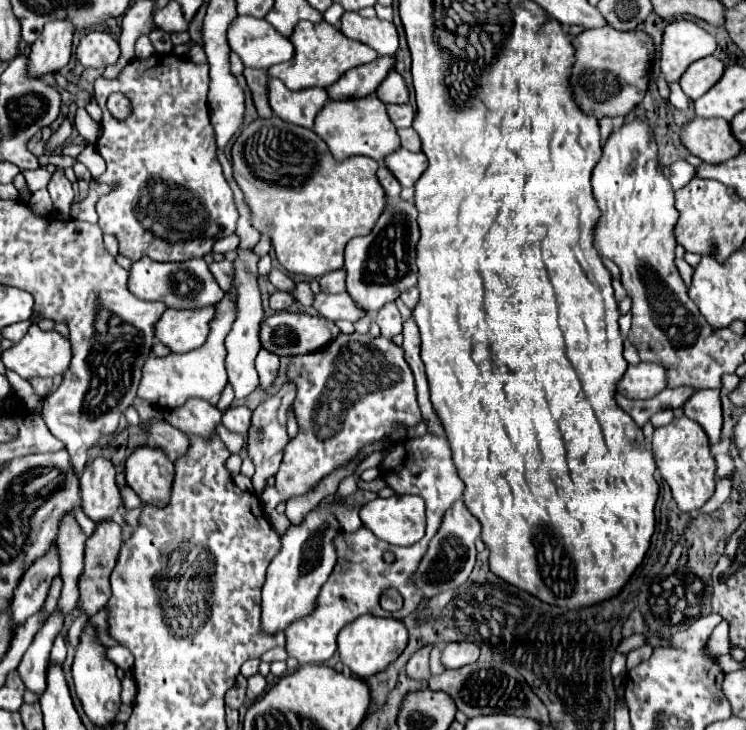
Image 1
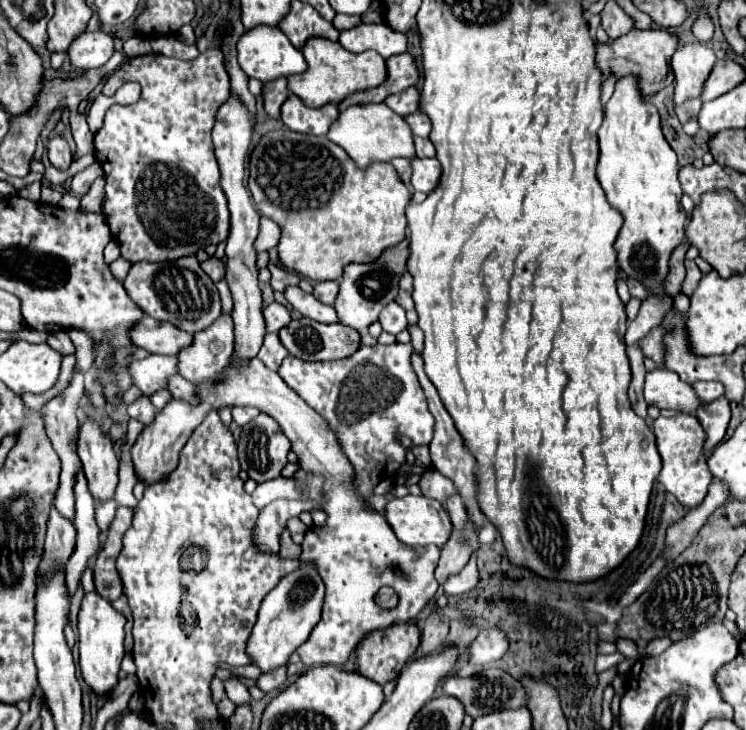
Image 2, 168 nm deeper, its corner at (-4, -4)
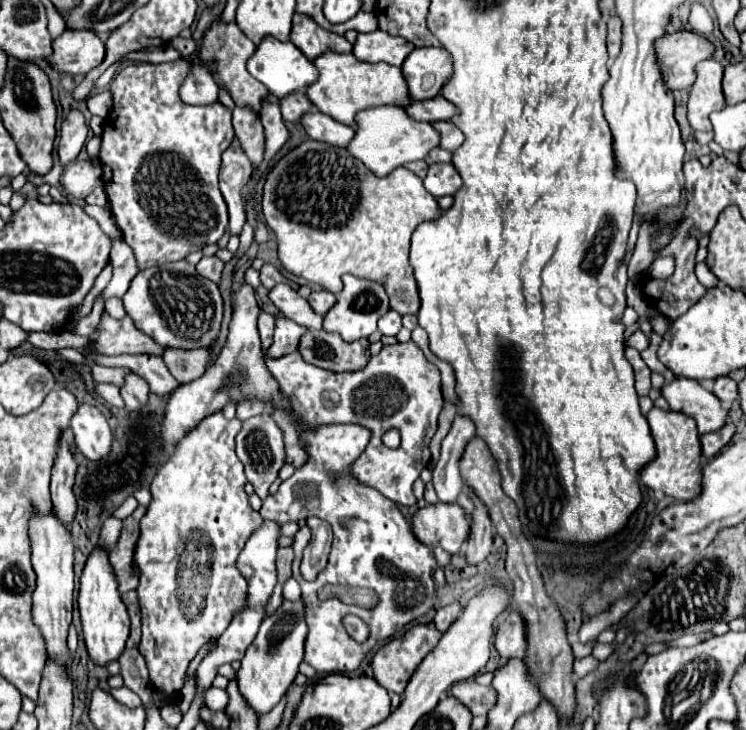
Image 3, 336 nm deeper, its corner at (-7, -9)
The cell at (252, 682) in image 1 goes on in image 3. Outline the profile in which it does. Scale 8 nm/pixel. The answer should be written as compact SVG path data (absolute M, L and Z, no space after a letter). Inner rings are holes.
M209 688L205 694L205 706L209 710L223 710L223 706L227 706L227 692L221 688Z

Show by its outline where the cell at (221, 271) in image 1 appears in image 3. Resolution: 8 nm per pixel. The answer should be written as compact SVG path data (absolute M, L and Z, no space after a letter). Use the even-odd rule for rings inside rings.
M203 256L195 268L197 268L197 274L199 274L199 276L209 278L209 280L213 280L213 282L219 282L219 280L221 280L221 270L223 270L223 266L225 266L225 264L223 264L217 256Z

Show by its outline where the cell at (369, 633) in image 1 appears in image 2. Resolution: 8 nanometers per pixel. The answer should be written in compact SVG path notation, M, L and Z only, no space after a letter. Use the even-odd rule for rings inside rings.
M398 623L388 629L374 629L364 637L356 647L356 663L358 663L358 673L372 679L378 685L384 685L392 679L398 677L402 671L404 663L408 657L412 657L420 645L420 629L414 623Z

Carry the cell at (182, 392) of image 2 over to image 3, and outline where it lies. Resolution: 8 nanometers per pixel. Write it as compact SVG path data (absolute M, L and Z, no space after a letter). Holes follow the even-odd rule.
M121 354L95 358L95 362L105 366L121 366L129 368L131 372L137 372L141 378L149 382L149 388L155 394L169 394L179 386L179 382L169 374L169 370L157 354Z

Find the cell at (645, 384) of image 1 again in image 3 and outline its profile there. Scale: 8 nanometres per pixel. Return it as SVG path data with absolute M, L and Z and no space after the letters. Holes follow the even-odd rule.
M675 378L671 384L661 388L661 394L669 402L671 410L695 418L699 434L719 430L727 424L729 412L721 406L719 398L695 380Z

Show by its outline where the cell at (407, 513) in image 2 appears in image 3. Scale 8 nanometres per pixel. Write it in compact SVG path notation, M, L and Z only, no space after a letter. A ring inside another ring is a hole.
M443 502L429 504L417 510L417 514L413 516L415 536L427 546L441 546L449 554L457 554L463 548L463 544L469 538L469 530L471 530L471 518L465 514L465 510L459 504L443 504Z

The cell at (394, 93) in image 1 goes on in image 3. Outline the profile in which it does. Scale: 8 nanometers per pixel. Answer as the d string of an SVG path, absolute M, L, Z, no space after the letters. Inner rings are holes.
M441 94L431 100L417 100L407 108L407 114L415 120L423 122L439 122L439 120L451 120L459 110L451 106L449 100L445 100Z

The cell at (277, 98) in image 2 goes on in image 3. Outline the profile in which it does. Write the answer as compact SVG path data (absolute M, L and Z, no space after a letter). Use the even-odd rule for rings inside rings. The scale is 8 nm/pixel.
M299 90L299 94L291 94L291 98L283 98L283 102L281 102L281 112L283 112L285 122L299 122L301 116L305 116L307 112L313 112L313 110L315 110L315 106L303 90Z

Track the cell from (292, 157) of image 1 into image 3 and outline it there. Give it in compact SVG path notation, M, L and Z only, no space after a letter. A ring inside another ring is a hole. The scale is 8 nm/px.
M303 142L301 146L297 146L293 152L289 152L285 158L281 158L267 174L267 180L265 180L265 186L263 186L263 202L261 202L261 210L263 210L263 216L265 216L265 224L273 230L275 234L275 240L277 240L277 246L279 246L279 260L281 264L285 266L285 270L289 270L291 274L299 276L299 278L305 278L307 282L315 282L319 284L321 288L333 292L333 294L339 294L343 284L341 284L341 276L343 274L355 274L357 278L363 278L363 280L373 280L373 282L379 282L387 288L387 294L389 294L389 304L391 304L391 310L399 312L399 314L417 314L419 310L419 288L417 288L417 282L415 282L415 276L413 276L413 268L409 264L409 240L411 240L411 234L413 230L421 224L421 222L427 222L427 220L437 220L441 216L441 210L439 210L439 204L437 200L425 190L423 186L423 180L419 176L415 176L413 172L405 170L405 168L397 168L393 170L389 176L385 178L379 178L375 174L371 174L367 170L367 166L363 166L363 162L359 162L357 158L353 158L349 154L347 148L339 150L337 146L327 146L325 142Z

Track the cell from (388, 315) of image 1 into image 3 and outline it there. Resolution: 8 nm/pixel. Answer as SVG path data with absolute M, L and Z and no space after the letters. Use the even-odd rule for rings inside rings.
M389 310L387 314L383 314L379 318L379 330L385 336L395 336L401 330L401 314L397 314L395 310Z

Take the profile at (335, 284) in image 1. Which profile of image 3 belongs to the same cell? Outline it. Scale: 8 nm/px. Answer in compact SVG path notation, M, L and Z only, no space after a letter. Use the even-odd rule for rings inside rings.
M319 290L319 292L311 292L309 296L309 304L317 314L327 314L327 310L335 304L335 294L327 292L327 290Z

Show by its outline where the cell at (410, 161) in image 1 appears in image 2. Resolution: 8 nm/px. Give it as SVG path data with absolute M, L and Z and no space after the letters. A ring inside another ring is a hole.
M414 157L410 161L412 165L412 187L422 193L430 193L440 179L440 163L438 159L418 159Z

